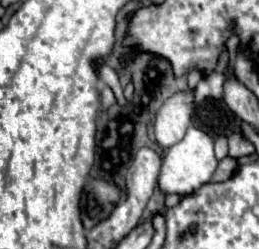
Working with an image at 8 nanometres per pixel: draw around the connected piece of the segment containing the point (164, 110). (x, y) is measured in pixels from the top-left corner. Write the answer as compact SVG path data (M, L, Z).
M192 91L176 93L170 99L164 101L164 105L156 113L156 141L164 147L170 147L178 143L186 129L190 127L190 115L192 115Z

